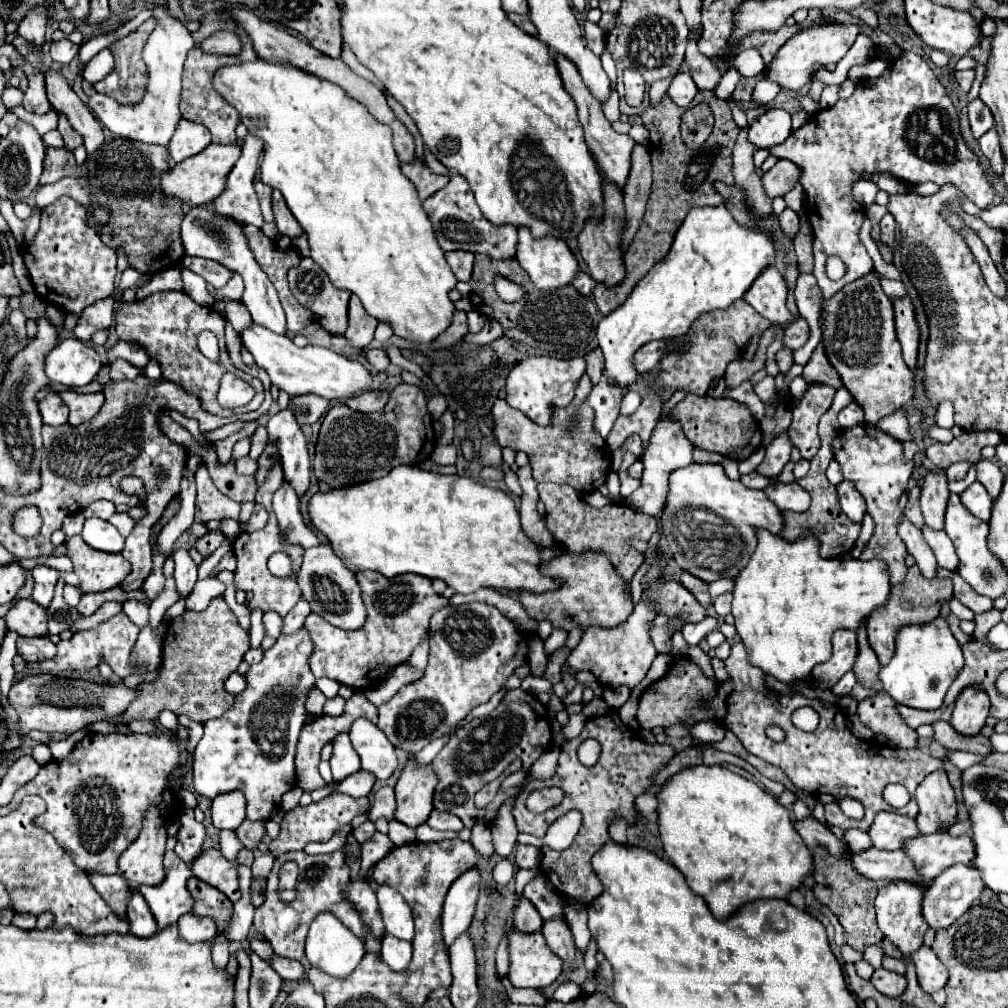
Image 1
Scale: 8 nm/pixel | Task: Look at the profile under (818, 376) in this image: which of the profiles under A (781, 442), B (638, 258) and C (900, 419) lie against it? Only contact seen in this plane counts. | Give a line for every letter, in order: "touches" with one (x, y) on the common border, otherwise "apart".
A: apart
B: apart
C: apart

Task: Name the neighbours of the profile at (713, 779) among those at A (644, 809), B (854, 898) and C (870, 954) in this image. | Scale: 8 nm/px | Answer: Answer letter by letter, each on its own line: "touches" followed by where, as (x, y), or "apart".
A: touches (656, 808)
B: touches (812, 864)
C: apart

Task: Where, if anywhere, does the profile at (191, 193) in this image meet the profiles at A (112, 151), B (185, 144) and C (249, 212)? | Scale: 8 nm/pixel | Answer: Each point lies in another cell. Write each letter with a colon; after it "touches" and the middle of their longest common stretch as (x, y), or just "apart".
A: touches (166, 194)
B: touches (193, 154)
C: touches (227, 175)

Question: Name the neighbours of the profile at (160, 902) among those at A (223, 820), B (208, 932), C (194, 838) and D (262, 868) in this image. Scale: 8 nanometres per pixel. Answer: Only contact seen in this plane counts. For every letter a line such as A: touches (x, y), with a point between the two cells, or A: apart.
A: apart
B: touches (181, 915)
C: touches (180, 858)
D: apart

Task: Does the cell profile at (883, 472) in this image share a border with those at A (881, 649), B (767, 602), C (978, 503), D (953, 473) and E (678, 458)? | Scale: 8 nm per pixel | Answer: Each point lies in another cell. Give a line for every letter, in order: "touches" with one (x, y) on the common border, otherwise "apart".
A: touches (904, 579)
B: touches (883, 562)
C: apart
D: apart
E: apart

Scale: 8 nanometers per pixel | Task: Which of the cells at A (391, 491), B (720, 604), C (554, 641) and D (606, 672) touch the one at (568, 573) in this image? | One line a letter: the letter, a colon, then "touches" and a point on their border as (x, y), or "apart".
A: touches (542, 575)
B: apart
C: touches (561, 628)
D: touches (611, 626)

